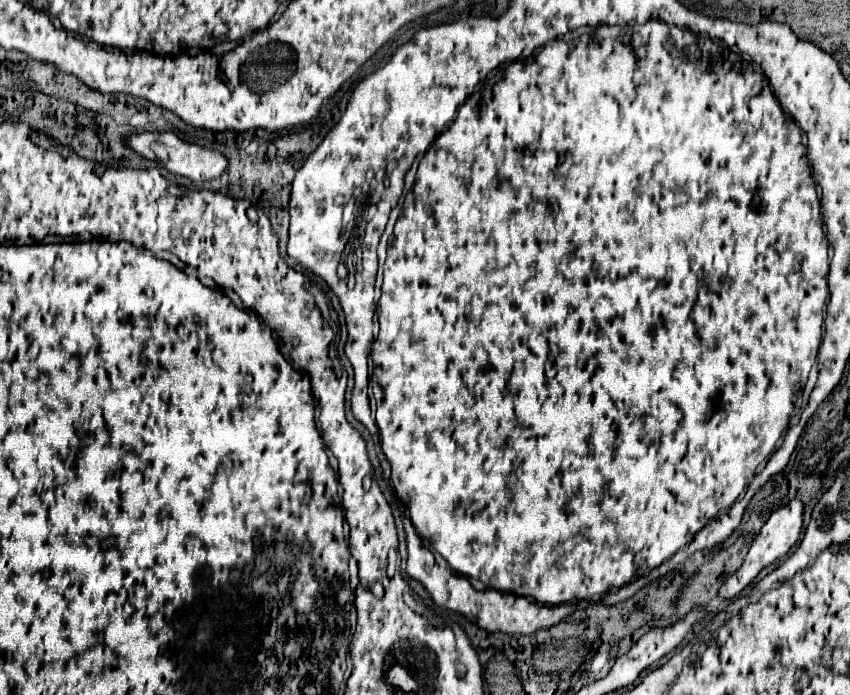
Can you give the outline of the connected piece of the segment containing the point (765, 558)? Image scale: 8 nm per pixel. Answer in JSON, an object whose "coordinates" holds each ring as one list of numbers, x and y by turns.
{"coordinates":[[790,500,786,506,778,508,778,510,768,518,768,522,762,526,760,534,756,536,756,540,754,540,754,544,752,544,752,548,750,548,750,552,748,552,748,556,746,556,746,560,744,560,744,564,738,568,736,574,732,574,732,576,722,584,718,596,720,596,720,598,734,598,738,592,742,592,742,590,760,574,762,568,766,568,766,566,774,564,776,560,784,558,784,556,796,546,796,542,798,542,798,538,800,538,800,532,802,532,802,524,804,524,804,504,802,504,800,500]]}

